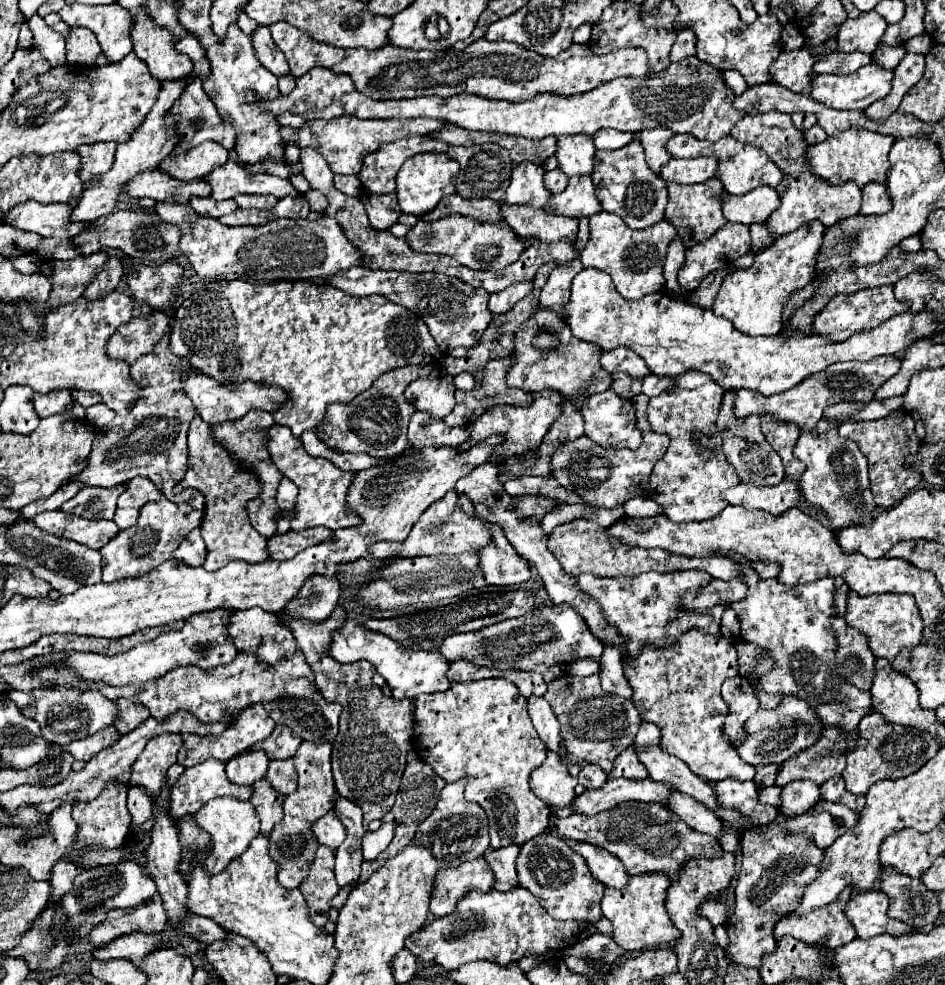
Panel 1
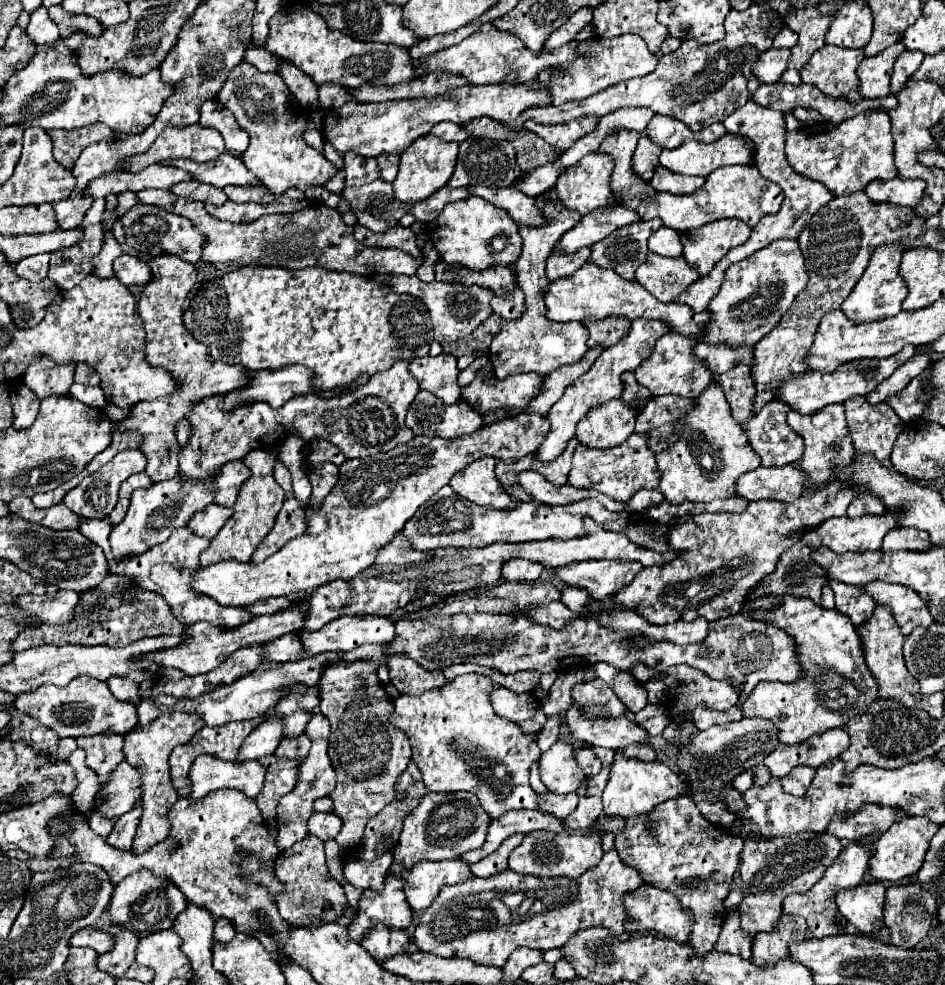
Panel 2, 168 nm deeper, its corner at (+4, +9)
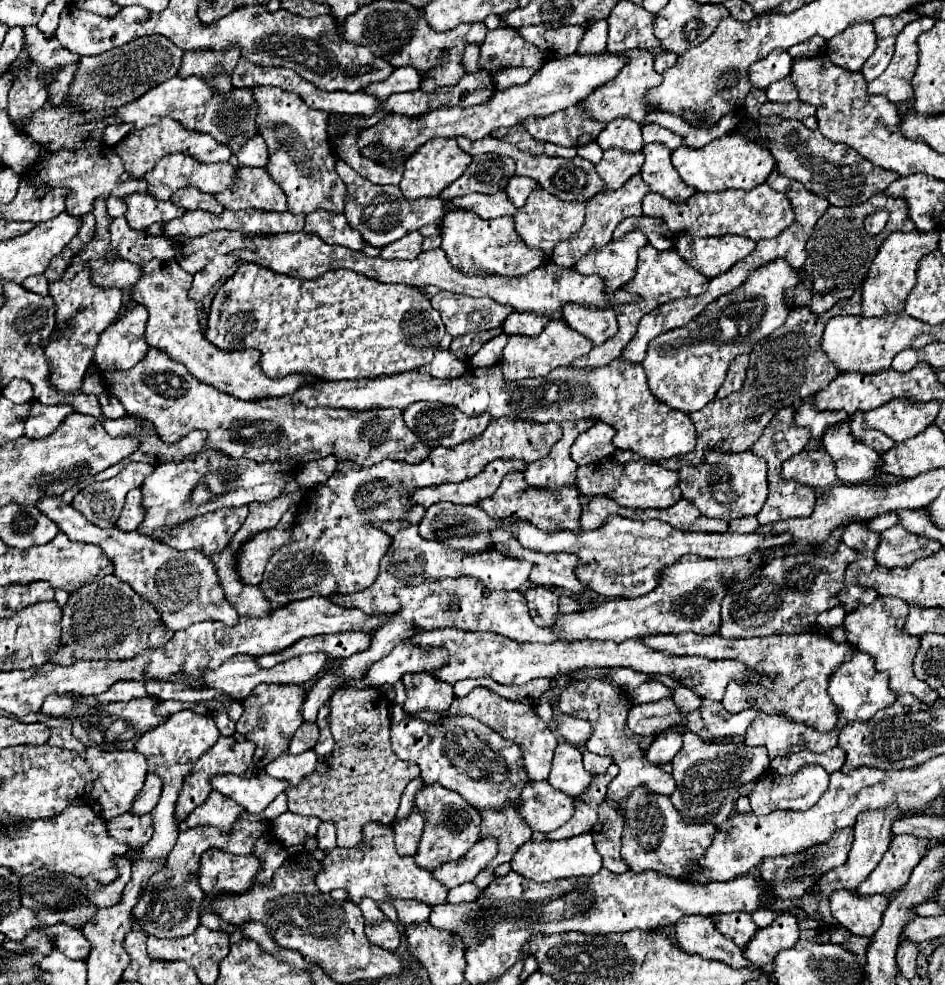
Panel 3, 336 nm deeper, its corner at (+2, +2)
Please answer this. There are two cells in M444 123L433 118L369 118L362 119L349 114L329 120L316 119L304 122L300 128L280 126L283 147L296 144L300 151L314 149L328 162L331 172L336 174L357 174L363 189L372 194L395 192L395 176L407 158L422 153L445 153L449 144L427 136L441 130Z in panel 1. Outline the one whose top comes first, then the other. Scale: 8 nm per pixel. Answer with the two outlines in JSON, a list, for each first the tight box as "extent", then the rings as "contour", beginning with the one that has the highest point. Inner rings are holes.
[{"extent":[280,114,444,174],"contour":[[[349,114],[329,120],[316,119],[304,122],[300,128],[280,126],[283,147],[287,144],[296,144],[300,151],[314,149],[319,151],[328,162],[331,172],[336,174],[359,174],[366,155],[381,149],[388,142],[401,141],[401,138],[412,135],[428,135],[436,130],[441,130],[444,123],[433,118],[369,118],[362,119]]]},{"extent":[359,135,449,194],"contour":[[[412,135],[401,141],[385,143],[381,149],[365,156],[359,176],[363,189],[372,194],[395,192],[395,176],[407,158],[422,153],[445,153],[449,144],[427,135]]]}]

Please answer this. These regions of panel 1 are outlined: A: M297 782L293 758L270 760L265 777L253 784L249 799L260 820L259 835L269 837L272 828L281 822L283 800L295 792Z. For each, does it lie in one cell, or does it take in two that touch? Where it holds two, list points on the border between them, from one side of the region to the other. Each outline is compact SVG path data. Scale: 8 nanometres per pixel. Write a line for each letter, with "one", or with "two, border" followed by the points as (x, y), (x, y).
A: two, border (265, 776), (269, 785), (284, 797)

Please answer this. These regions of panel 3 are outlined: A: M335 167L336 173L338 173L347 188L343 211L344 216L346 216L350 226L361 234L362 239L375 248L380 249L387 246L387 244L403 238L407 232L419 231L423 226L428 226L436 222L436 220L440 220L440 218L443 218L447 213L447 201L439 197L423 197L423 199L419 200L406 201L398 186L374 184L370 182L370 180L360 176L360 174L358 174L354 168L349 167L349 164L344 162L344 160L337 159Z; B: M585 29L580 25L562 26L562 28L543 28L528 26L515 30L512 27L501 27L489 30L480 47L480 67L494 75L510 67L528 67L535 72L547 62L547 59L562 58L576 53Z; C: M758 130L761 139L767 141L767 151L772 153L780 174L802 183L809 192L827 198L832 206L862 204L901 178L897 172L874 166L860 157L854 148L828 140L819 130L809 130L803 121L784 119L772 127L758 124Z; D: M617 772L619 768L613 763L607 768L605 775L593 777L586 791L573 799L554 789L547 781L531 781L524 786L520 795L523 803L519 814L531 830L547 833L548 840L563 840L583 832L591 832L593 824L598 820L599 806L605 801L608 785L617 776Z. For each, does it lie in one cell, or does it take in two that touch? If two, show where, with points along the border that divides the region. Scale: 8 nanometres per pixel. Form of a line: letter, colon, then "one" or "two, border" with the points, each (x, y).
A: one
B: two, border (519, 30), (519, 33), (529, 43), (536, 45), (548, 57)
C: one
D: two, border (572, 799), (574, 806), (573, 814), (558, 828), (547, 833)

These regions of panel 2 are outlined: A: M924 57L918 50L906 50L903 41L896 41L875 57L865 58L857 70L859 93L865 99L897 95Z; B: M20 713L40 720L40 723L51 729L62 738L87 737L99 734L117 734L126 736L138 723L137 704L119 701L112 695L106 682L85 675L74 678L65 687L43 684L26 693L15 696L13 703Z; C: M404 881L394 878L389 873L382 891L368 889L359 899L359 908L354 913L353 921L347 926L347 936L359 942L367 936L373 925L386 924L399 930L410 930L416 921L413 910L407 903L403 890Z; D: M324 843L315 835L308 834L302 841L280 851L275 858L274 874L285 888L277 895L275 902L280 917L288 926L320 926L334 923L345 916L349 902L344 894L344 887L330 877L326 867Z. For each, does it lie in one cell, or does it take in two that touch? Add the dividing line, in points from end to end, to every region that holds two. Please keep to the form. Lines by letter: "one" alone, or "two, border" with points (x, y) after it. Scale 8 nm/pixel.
A: two, border (905, 49), (894, 61), (890, 78), (891, 94)
B: one
C: one
D: one

